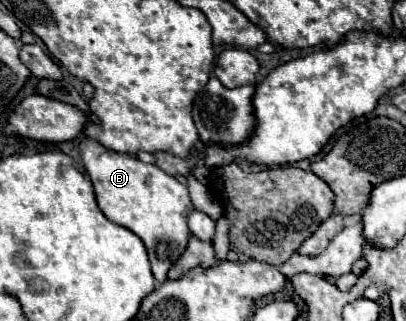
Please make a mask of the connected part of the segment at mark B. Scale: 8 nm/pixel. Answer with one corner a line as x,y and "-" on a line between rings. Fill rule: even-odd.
84,137
80,141
80,155
92,179
98,207
110,221
134,231
142,239
142,243
148,247
152,273
158,283
164,283
168,271
180,259
190,239
186,219
192,209
192,201
186,185
156,165
106,149
92,137

